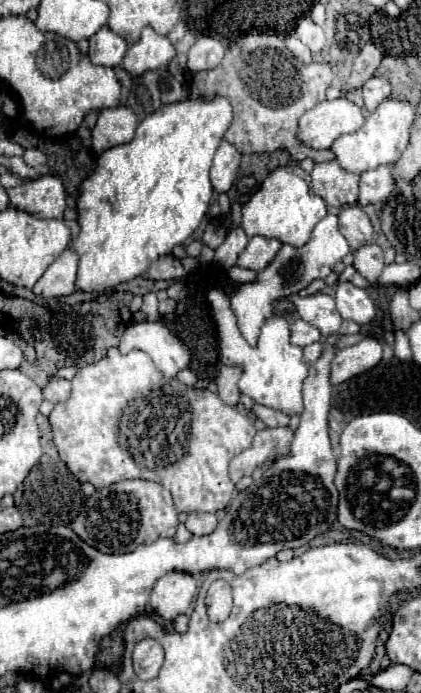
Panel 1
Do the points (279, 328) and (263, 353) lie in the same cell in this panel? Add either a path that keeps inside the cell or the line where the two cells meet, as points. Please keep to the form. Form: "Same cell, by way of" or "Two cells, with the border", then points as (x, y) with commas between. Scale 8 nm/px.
Same cell, by way of (274, 341)

